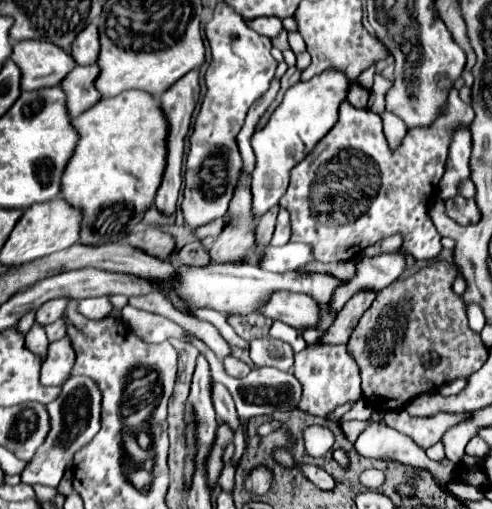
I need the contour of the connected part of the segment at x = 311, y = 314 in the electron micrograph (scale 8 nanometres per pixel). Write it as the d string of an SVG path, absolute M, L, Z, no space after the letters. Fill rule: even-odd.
M278 292L272 296L270 304L262 308L262 314L272 320L282 320L298 330L314 328L320 320L320 306L310 300L310 296L298 296L290 292Z

